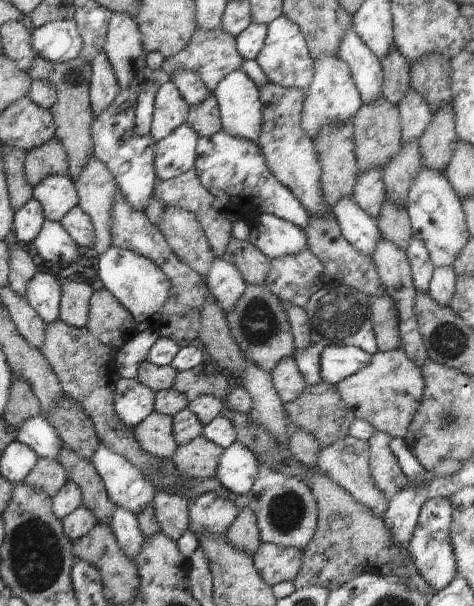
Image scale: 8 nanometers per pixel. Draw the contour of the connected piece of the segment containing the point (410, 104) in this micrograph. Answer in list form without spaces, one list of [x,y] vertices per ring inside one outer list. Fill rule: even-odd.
[[[410,86],[397,108],[400,114],[402,144],[415,140],[418,142],[432,119],[433,113],[428,104]]]

